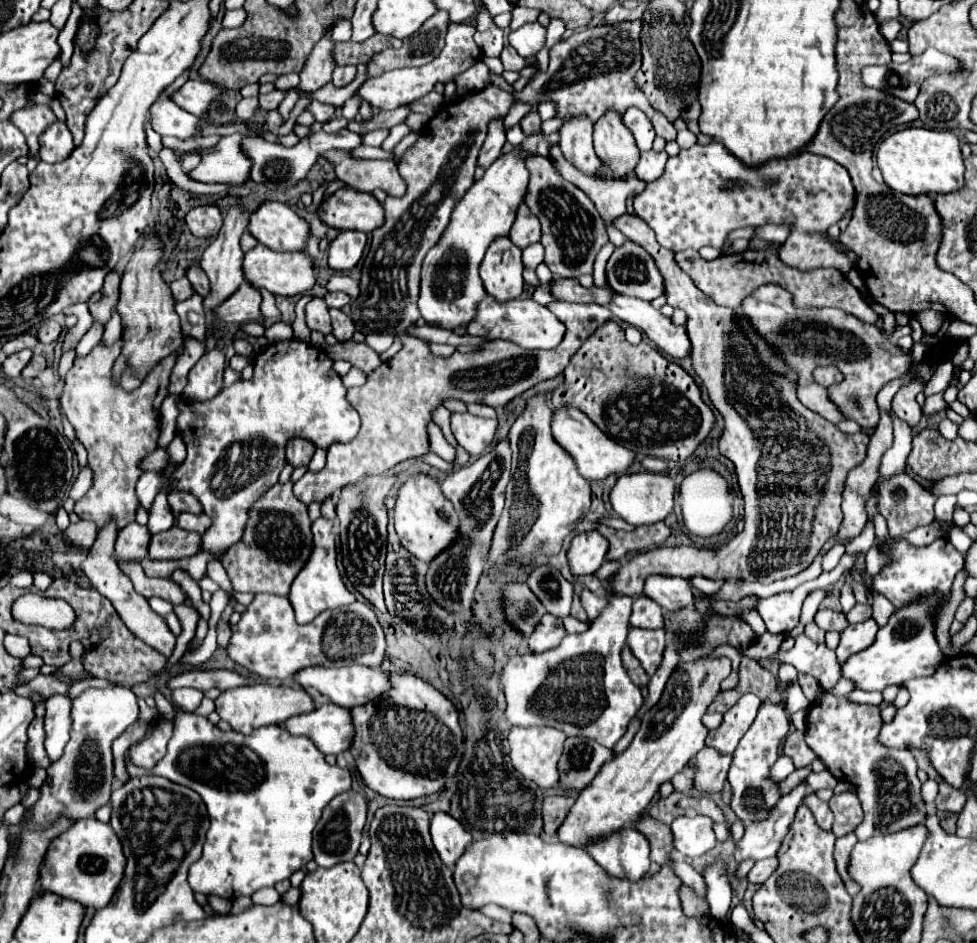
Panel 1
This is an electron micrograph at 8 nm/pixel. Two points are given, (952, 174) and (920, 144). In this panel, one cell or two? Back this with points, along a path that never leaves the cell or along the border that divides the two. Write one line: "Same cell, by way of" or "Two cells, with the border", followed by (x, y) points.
Same cell, by way of (948, 166), (928, 156)

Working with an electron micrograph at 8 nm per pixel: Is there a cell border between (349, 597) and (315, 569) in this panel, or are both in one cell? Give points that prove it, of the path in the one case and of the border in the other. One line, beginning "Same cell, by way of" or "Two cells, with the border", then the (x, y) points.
Same cell, by way of (311, 579)

